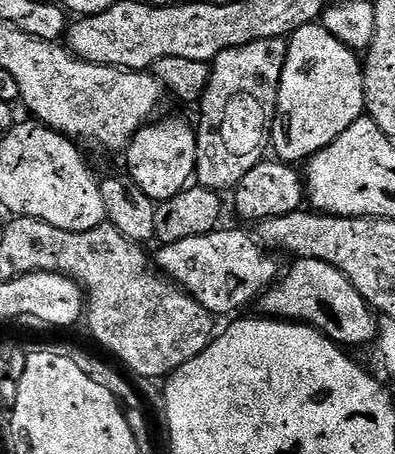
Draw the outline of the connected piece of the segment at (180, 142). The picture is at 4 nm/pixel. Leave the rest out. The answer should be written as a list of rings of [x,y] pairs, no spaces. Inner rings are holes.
[[[165,117],[142,125],[131,143],[123,150],[129,164],[128,176],[152,201],[158,203],[175,199],[194,180],[197,172],[197,130],[185,117]],[[190,180],[190,181],[189,181]]]

